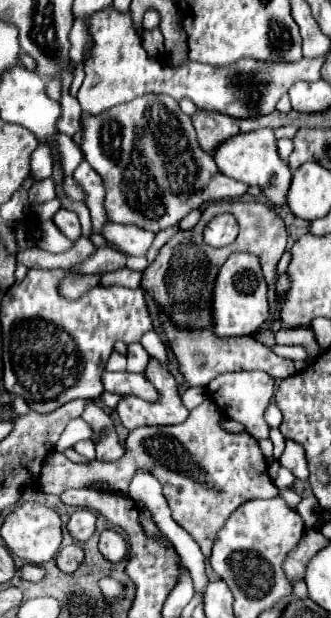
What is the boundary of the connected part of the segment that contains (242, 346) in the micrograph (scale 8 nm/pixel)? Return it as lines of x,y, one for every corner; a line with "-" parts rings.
160,313
166,337
172,341
172,353
176,361
180,363
180,369
186,377
186,381
194,387
206,387
208,381
222,373
230,371
264,371
271,377
284,379
296,373
294,362
287,358
282,358
270,350
270,347
262,345
254,337
216,337
210,331
190,331
190,329
178,329
172,325
172,321

